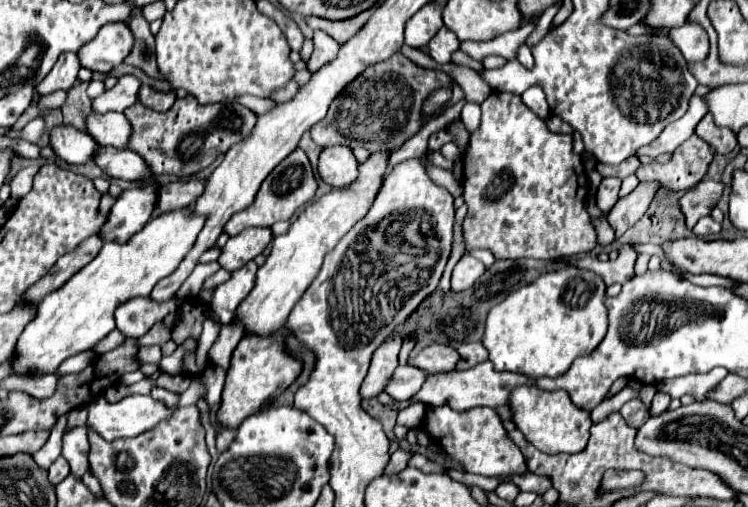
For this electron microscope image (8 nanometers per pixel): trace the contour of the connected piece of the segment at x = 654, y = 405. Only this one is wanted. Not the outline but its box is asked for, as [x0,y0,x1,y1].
[651,391,671,417]

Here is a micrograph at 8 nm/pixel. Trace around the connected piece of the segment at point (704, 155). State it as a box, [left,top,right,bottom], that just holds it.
[637,135,713,191]

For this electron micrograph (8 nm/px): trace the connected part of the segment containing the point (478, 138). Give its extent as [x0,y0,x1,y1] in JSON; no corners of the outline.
[461,93,597,259]

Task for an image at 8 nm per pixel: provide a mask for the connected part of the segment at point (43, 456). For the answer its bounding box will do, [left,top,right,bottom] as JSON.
[33,413,67,469]

